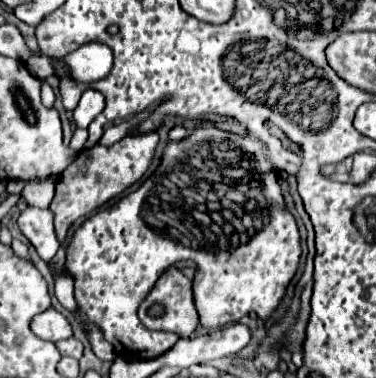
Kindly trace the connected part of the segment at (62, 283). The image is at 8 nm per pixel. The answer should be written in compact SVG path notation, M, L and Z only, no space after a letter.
M62 270L56 272L56 298L68 312L72 314L78 312L78 304L74 300L74 284L68 276L64 276Z

